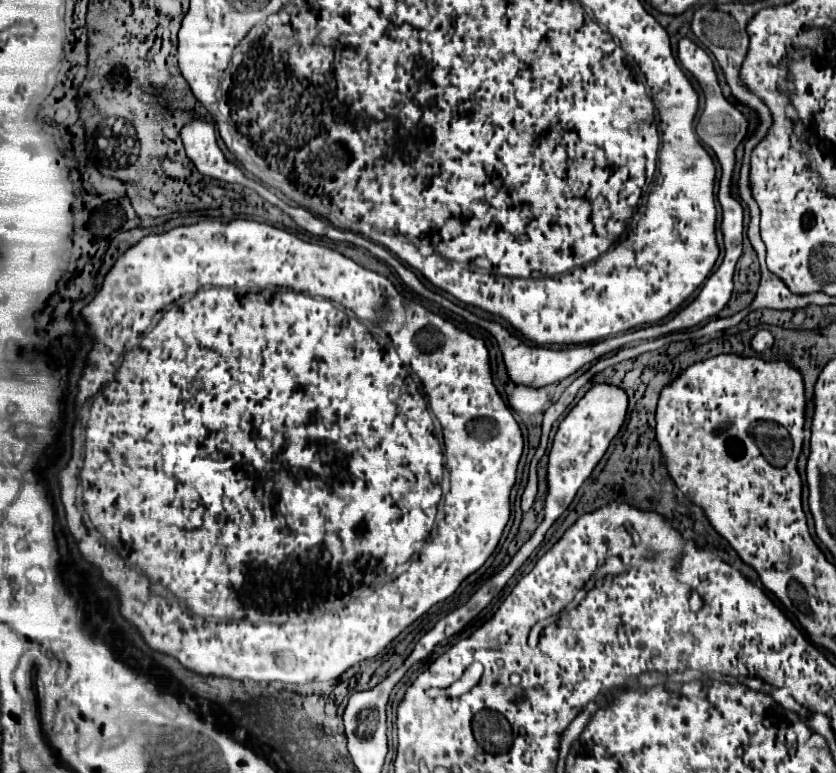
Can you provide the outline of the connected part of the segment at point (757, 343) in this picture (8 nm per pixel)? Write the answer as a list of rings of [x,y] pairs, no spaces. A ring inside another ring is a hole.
[[[760,330],[760,332],[756,332],[756,336],[752,338],[752,348],[754,348],[756,352],[768,350],[772,344],[774,344],[774,336],[772,336],[770,330]]]

